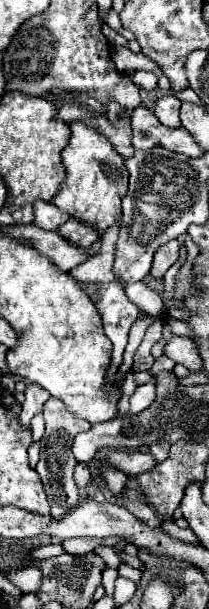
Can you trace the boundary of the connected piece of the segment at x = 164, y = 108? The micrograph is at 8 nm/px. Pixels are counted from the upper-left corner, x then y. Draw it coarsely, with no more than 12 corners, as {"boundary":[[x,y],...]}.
{"boundary":[[171,93],[157,99],[153,115],[165,127],[179,127],[181,101]]}

